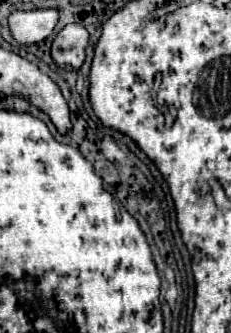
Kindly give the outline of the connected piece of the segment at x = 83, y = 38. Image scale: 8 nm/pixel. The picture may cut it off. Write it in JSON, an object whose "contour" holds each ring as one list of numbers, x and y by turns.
{"contour":[[83,25,63,27,51,45,53,61,65,71,77,71,85,61,85,49,89,45,89,33]]}

